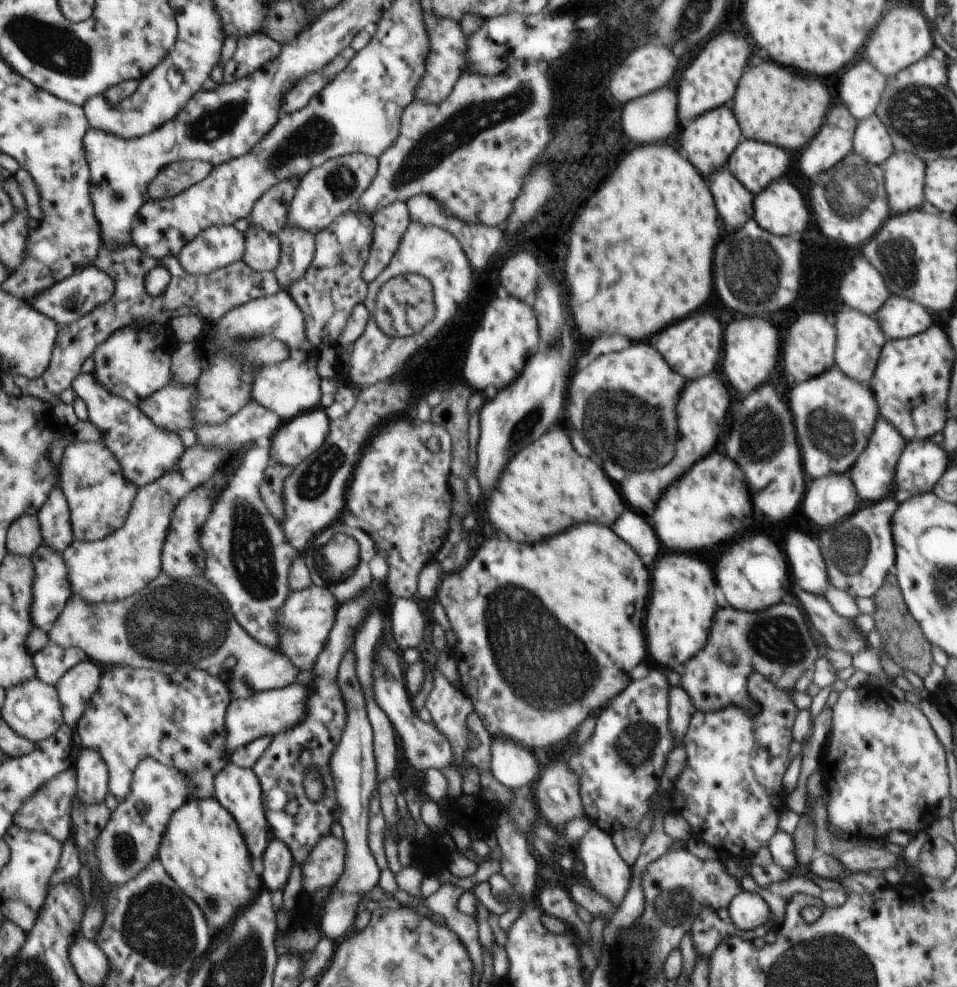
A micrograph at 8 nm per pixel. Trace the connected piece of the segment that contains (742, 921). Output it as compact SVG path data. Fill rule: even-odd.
M743 890L732 898L728 904L728 912L734 926L738 930L754 930L758 926L768 925L773 913L760 892Z

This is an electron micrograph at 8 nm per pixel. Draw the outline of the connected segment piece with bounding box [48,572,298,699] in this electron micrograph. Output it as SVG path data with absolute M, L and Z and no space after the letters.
M164 572L146 586L141 593L116 602L88 603L78 596L66 602L64 612L48 631L49 644L62 648L78 647L86 652L88 658L98 664L110 667L130 666L135 669L152 669L164 674L192 672L194 668L205 671L219 671L224 661L231 657L235 665L230 671L228 688L231 699L250 698L257 692L280 689L294 683L298 670L279 650L266 648L252 638L236 620L228 600L203 576L192 578L170 578Z

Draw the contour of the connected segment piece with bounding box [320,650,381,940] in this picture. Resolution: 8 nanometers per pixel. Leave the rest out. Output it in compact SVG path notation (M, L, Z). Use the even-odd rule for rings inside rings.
M348 650L344 654L344 658L340 662L340 670L338 670L338 686L342 690L342 698L344 698L344 706L346 706L346 728L342 732L342 740L338 742L338 746L334 748L334 752L330 756L330 770L332 770L334 786L336 786L336 800L340 806L339 823L342 826L345 842L344 872L334 886L334 896L330 898L330 902L326 902L322 924L320 924L322 934L328 936L330 940L344 938L342 934L352 932L354 916L356 916L358 906L362 904L360 898L364 894L371 896L380 894L378 881L381 870L378 868L367 840L369 834L368 802L370 802L370 794L374 792L379 781L377 780L374 746L372 746L373 730L368 722L368 716L366 716L364 694L362 694L362 688L360 688L354 668L356 668L354 652Z

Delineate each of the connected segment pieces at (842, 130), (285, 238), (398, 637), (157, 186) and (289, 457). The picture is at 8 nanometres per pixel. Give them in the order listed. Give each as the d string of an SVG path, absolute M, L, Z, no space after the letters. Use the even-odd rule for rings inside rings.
M836 101L827 112L818 134L804 147L798 158L798 170L804 178L812 178L838 164L853 151L852 143L858 121L848 108Z
M286 224L277 234L277 238L281 245L280 260L273 273L280 287L288 291L311 265L316 250L316 236L304 228Z
M398 600L390 610L390 630L398 648L414 648L422 644L424 616L414 600Z
M197 160L172 162L164 166L164 170L160 170L160 174L152 180L152 184L148 186L148 195L154 200L176 196L197 182L202 182L214 167L210 163Z
M322 407L283 421L271 438L270 457L284 466L300 464L308 454L320 450L330 432L330 421Z

